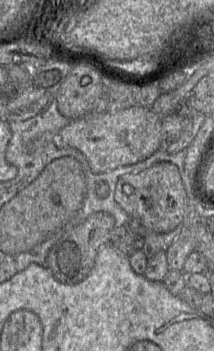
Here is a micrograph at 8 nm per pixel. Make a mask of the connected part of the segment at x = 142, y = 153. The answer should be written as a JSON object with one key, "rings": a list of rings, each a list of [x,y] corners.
{"rings":[[[139,105],[117,112],[103,114],[91,113],[70,123],[61,129],[53,138],[58,148],[74,148],[80,151],[94,173],[104,173],[119,167],[136,164],[162,148],[161,118],[151,108]]]}

